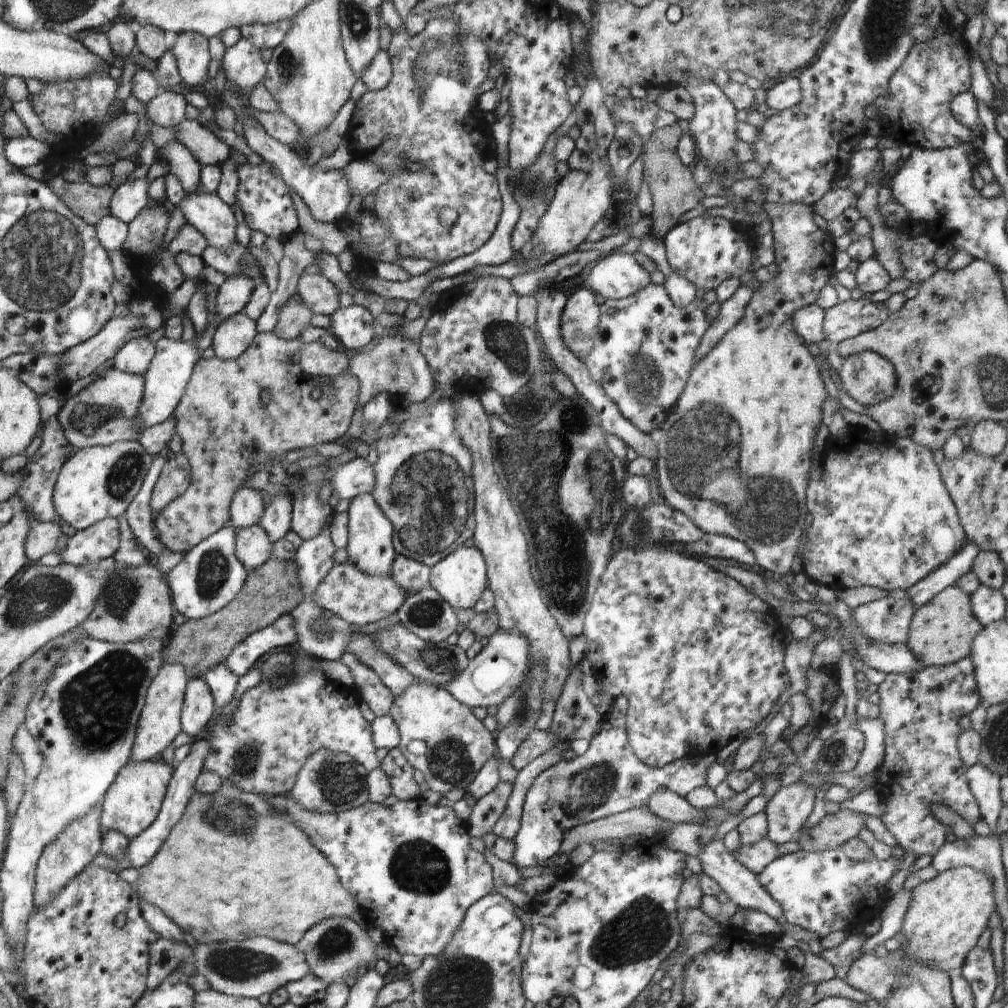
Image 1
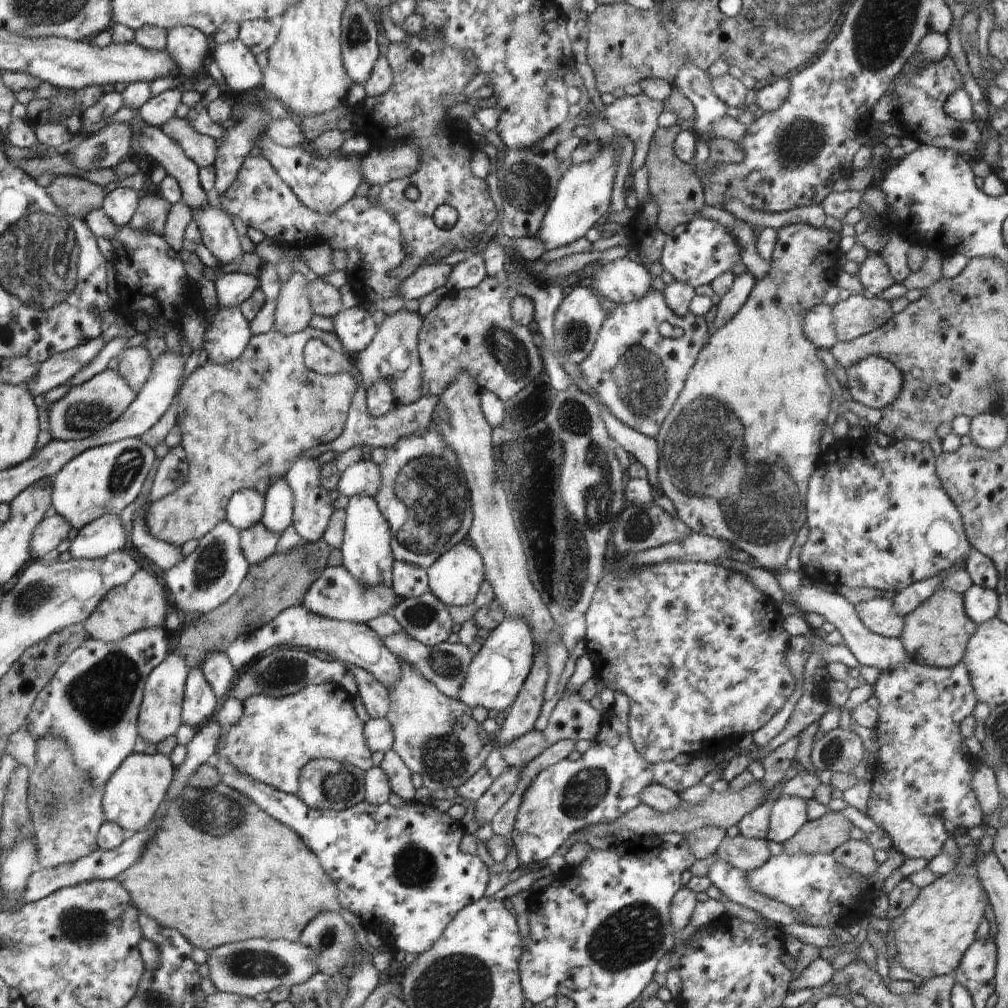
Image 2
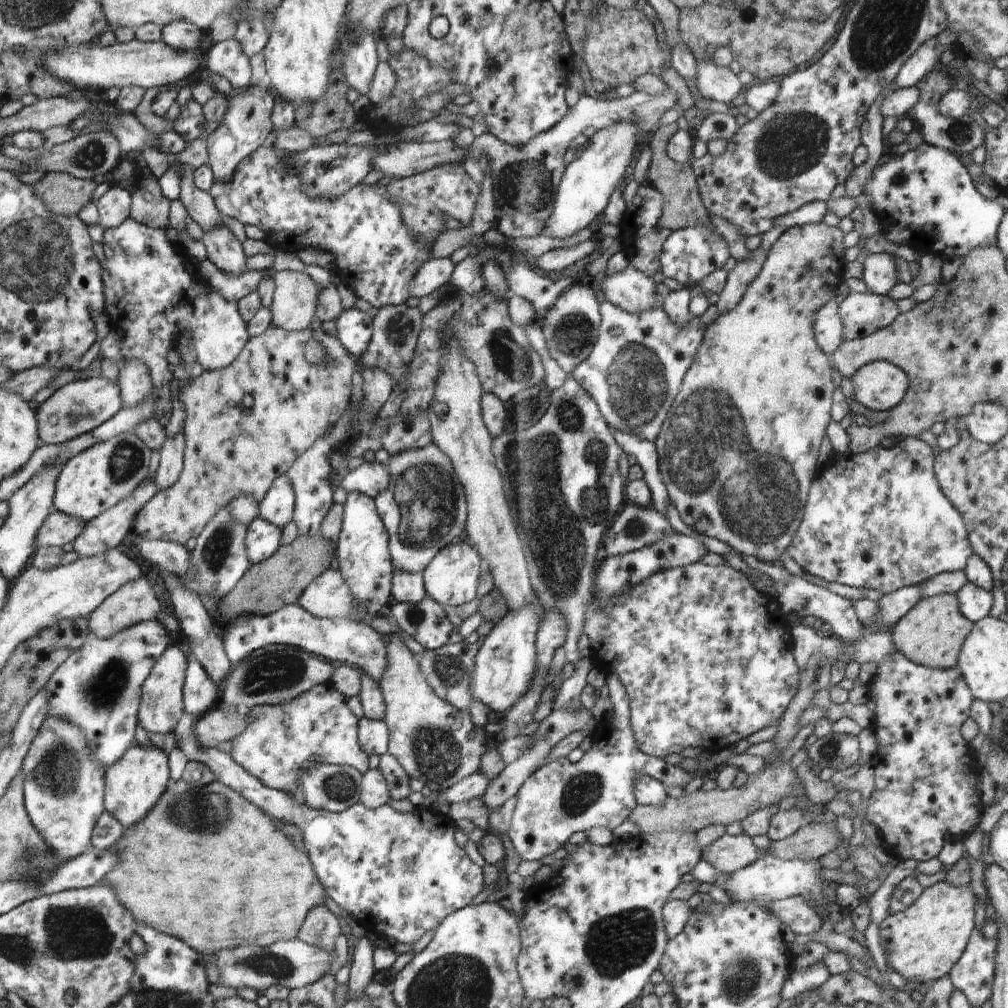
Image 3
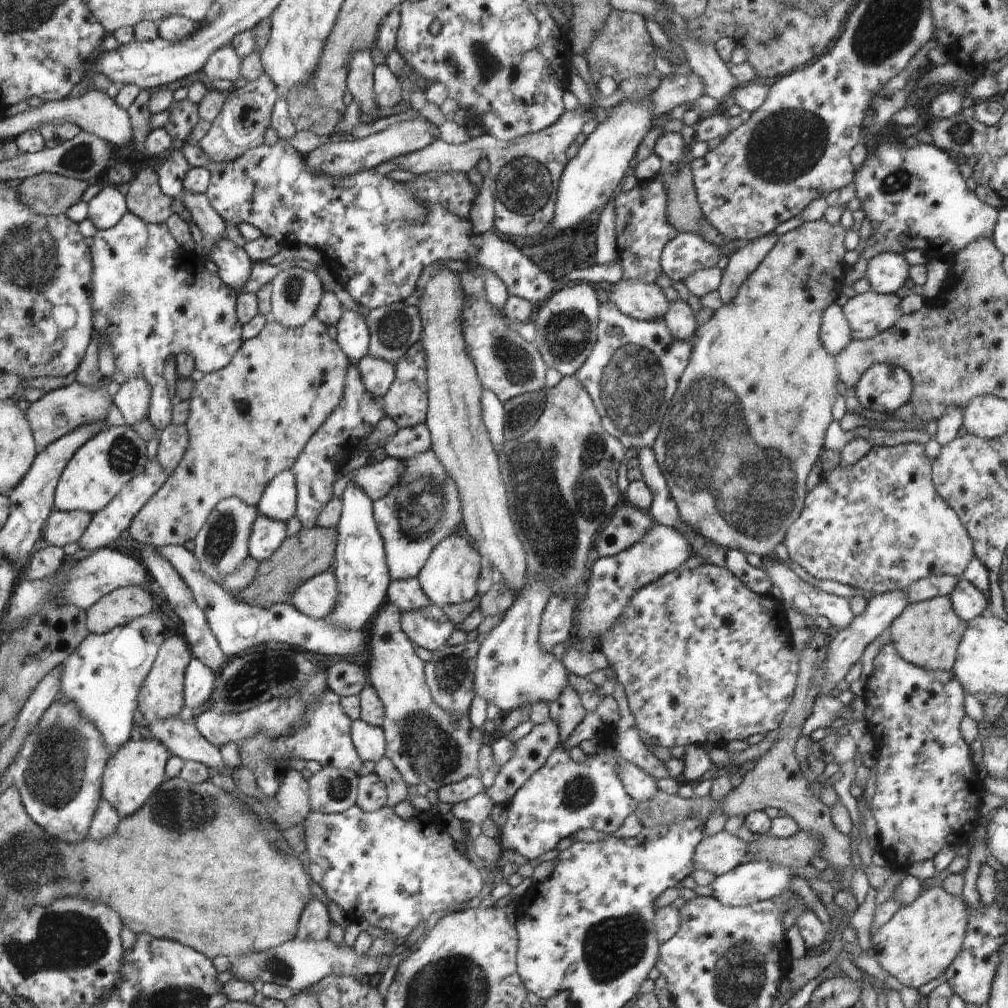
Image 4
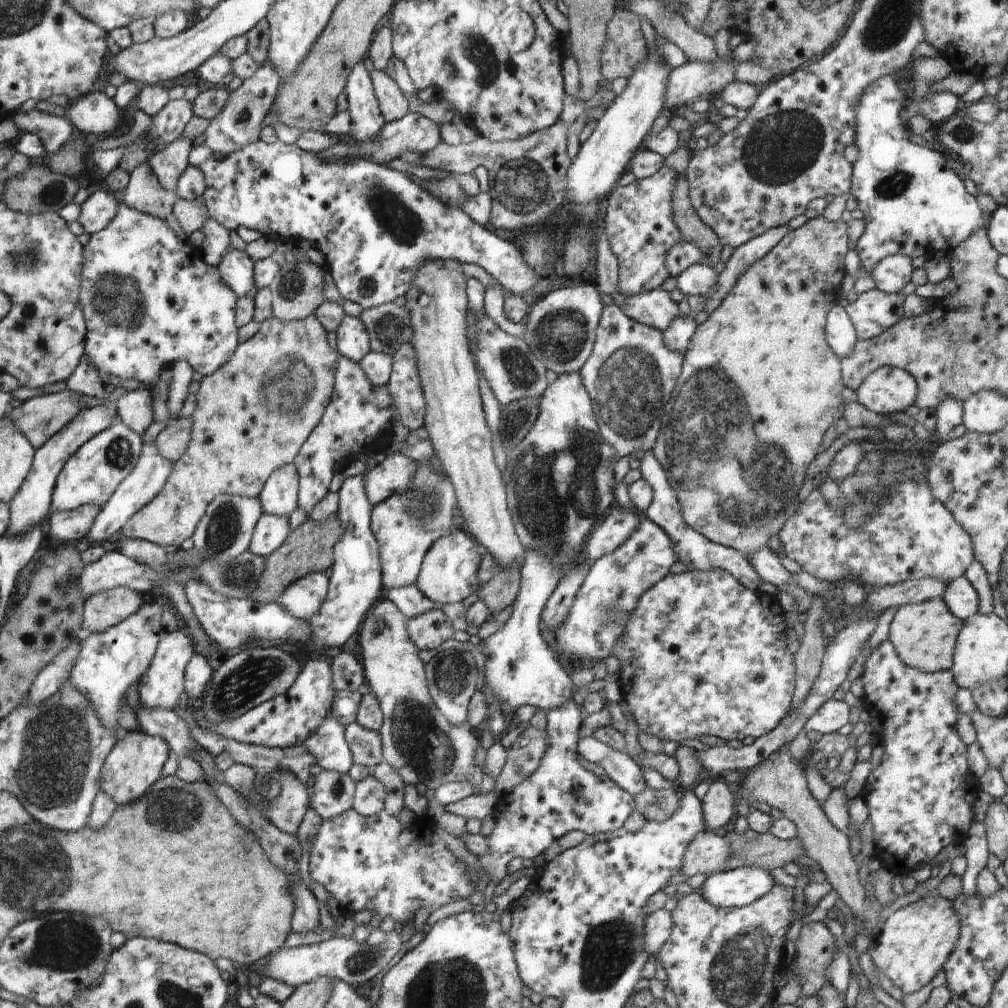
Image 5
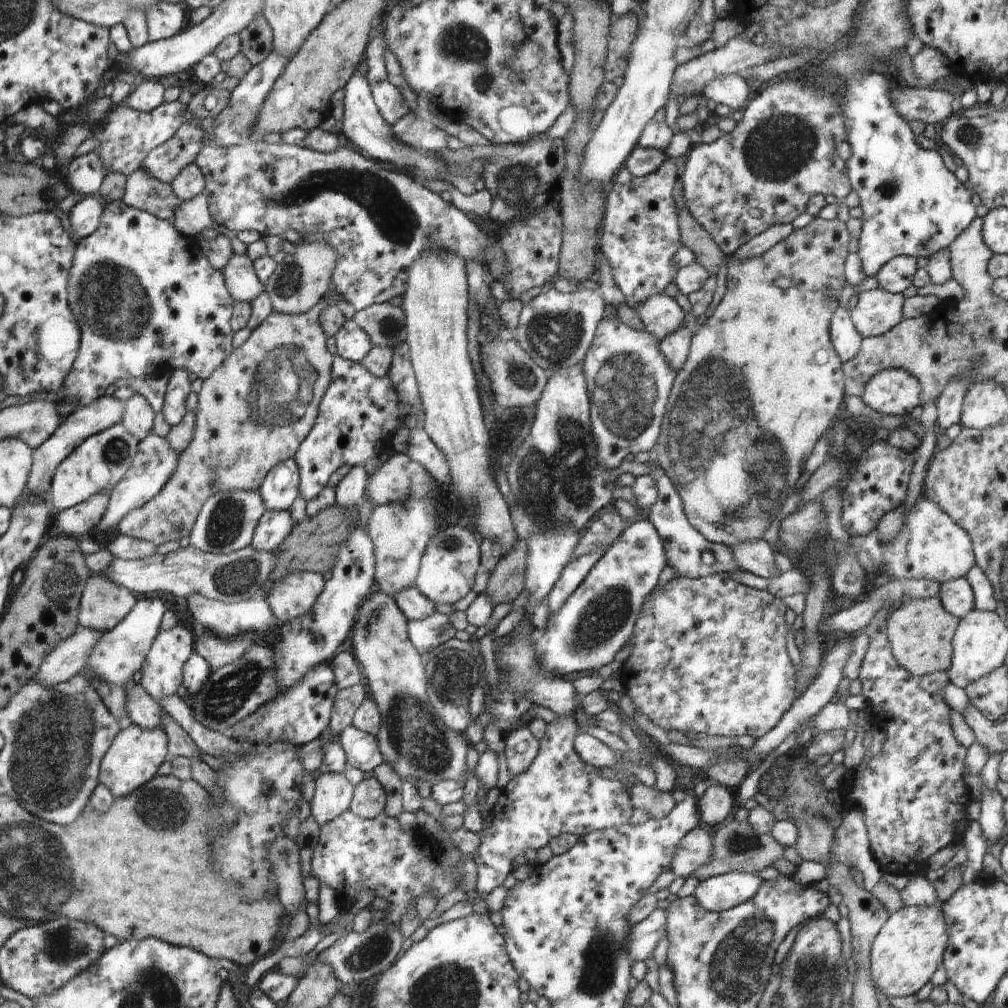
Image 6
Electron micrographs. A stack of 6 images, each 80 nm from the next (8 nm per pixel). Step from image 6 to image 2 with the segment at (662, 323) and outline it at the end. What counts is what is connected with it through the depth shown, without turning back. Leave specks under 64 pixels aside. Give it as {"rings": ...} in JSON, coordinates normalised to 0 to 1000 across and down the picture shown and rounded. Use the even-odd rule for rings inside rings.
{"rings":[[[623,254],[607,260],[596,261],[597,267],[588,274],[589,289],[610,301],[634,299],[645,290],[645,272],[635,262],[623,258]]]}

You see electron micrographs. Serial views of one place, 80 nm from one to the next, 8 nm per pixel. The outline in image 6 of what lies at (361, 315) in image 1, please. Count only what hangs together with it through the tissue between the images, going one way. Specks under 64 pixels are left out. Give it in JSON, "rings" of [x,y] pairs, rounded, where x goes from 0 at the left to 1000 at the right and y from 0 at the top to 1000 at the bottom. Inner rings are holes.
{"rings":[[[350,316],[343,317],[331,333],[334,351],[349,359],[357,360],[367,349],[370,340],[362,327],[355,323]]]}

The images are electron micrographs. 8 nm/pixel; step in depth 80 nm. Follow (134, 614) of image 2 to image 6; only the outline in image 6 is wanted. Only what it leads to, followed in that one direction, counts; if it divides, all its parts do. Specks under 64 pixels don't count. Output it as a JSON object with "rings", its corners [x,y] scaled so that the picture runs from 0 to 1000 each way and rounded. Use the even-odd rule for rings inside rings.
{"rings":[[[91,569],[86,575],[78,595],[77,617],[85,623],[101,628],[115,623],[135,601],[133,589],[123,580],[113,579],[113,574]]]}

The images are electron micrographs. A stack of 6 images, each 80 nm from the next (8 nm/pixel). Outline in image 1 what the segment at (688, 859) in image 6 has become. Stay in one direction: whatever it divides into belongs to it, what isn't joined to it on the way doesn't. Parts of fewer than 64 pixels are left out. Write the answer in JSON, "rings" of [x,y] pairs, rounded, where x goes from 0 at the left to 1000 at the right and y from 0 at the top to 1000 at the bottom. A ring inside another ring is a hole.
{"rings":[[[760,829],[747,836],[736,836],[729,846],[724,847],[750,868],[773,849],[771,839]]]}

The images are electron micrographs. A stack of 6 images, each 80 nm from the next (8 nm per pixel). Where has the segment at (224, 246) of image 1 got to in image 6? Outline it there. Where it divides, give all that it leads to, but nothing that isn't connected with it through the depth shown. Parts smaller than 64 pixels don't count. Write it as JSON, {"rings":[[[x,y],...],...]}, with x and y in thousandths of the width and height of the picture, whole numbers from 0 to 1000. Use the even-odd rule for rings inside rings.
{"rings":[[[231,252],[221,269],[228,292],[234,299],[249,301],[263,288],[255,275],[254,262],[245,252]]]}

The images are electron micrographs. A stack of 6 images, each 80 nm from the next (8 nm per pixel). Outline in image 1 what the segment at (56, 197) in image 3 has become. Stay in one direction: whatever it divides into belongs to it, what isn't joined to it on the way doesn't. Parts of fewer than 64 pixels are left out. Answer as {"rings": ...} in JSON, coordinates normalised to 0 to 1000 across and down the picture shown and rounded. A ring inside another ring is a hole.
{"rings":[[[87,180],[66,182],[64,190],[59,194],[64,200],[64,203],[76,212],[80,217],[84,218],[89,223],[95,222],[99,215],[109,213],[109,197],[111,196],[114,188],[110,184],[103,184],[100,186],[91,185]]]}

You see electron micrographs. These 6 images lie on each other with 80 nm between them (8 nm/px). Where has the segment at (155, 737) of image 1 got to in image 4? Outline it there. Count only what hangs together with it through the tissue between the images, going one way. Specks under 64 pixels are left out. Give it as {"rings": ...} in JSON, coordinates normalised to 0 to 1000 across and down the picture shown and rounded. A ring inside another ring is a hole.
{"rings":[[[171,630],[167,636],[162,637],[157,646],[157,651],[153,654],[153,659],[145,673],[139,680],[139,687],[137,687],[136,700],[139,701],[143,713],[150,719],[156,718],[157,715],[164,715],[165,711],[175,711],[181,698],[183,698],[184,681],[181,681],[181,673],[187,657],[190,656],[188,653],[188,643],[183,637],[181,630]]]}

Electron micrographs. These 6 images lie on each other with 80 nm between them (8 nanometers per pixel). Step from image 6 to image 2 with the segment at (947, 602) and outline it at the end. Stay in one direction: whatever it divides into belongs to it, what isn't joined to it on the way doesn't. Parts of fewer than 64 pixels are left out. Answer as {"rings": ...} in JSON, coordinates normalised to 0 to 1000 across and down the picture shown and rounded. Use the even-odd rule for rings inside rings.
{"rings":[[[964,579],[954,591],[960,613],[969,620],[988,612],[991,591],[987,585]]]}

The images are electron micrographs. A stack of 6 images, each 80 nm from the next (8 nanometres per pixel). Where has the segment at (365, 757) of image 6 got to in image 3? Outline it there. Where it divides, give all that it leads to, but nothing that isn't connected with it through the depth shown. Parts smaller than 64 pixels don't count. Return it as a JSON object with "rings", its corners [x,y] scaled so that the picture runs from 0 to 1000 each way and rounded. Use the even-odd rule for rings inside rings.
{"rings":[[[359,711],[354,716],[354,733],[358,743],[366,750],[379,750],[386,741],[386,724],[383,717]]]}

